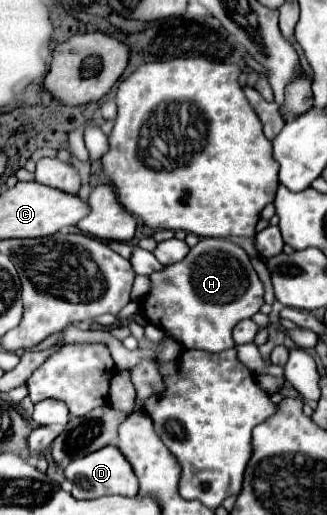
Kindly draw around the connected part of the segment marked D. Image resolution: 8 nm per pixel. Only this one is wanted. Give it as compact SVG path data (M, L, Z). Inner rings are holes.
M114 445L102 447L94 453L90 453L90 455L84 455L82 459L72 459L70 465L64 469L64 475L66 475L66 479L72 481L72 485L74 485L72 495L76 499L94 499L94 497L114 495L114 493L124 493L128 497L134 497L140 489L138 487L138 477L134 473L132 465Z

